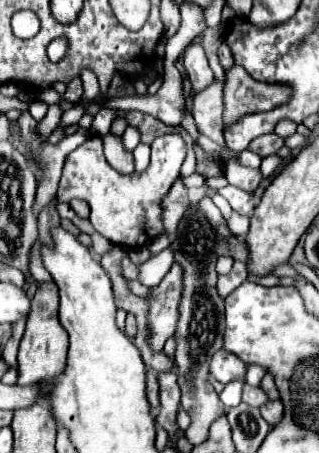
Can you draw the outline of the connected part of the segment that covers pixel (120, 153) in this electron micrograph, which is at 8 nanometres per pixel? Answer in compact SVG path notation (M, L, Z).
M113 133L103 135L103 145L105 145L105 157L113 169L117 169L119 173L125 173L125 175L135 171L133 153L129 153L123 147L121 135L113 135Z

